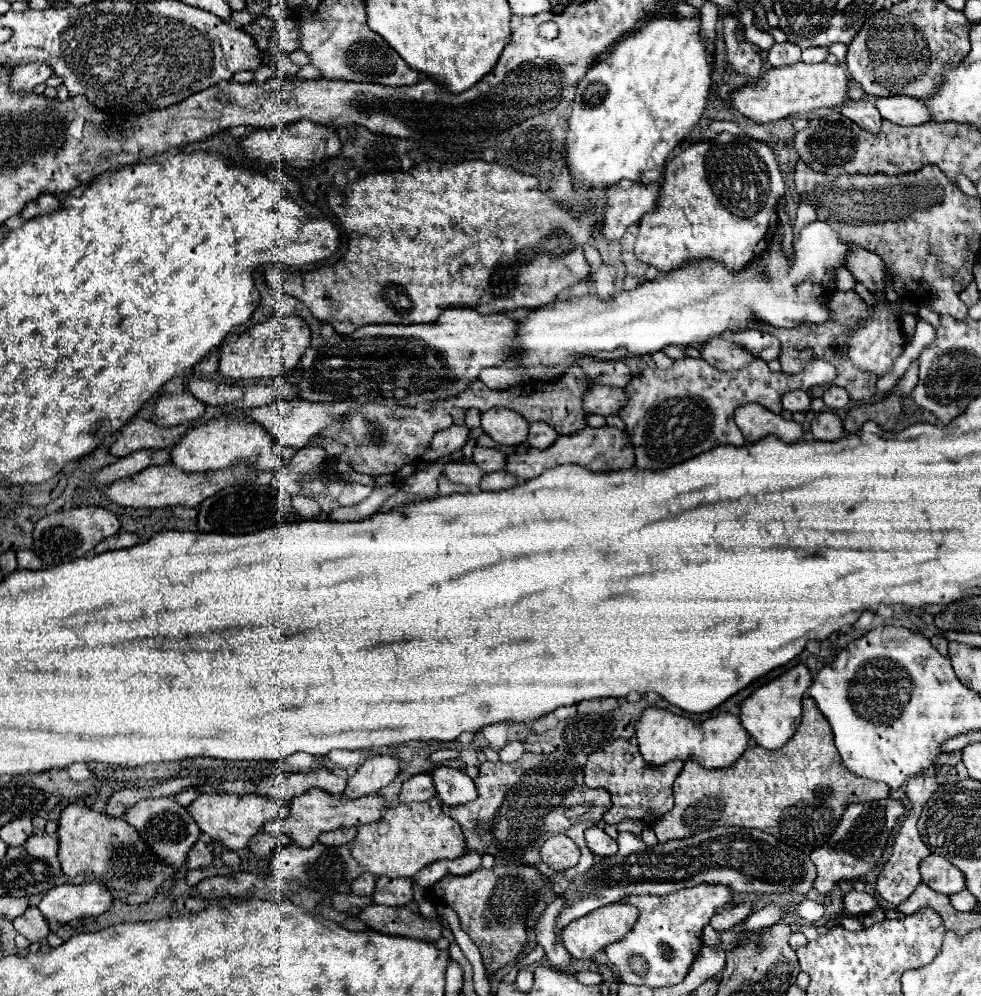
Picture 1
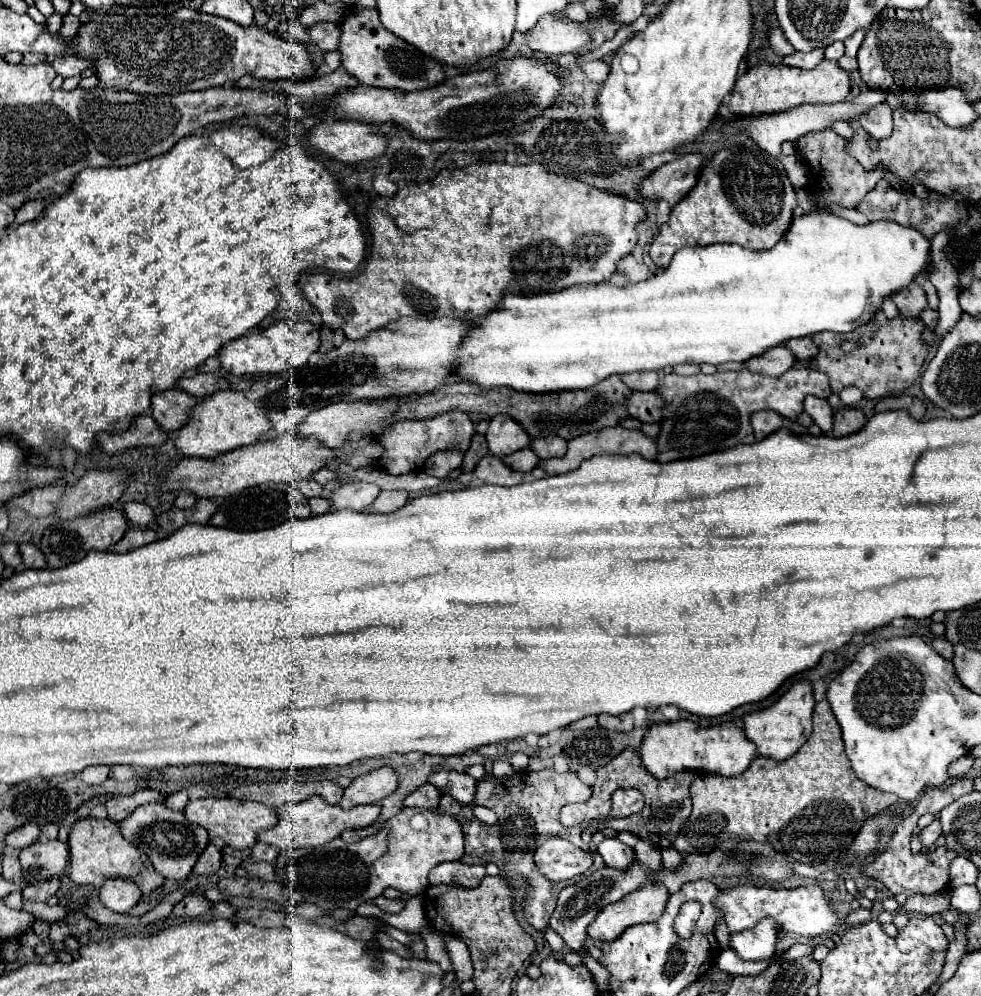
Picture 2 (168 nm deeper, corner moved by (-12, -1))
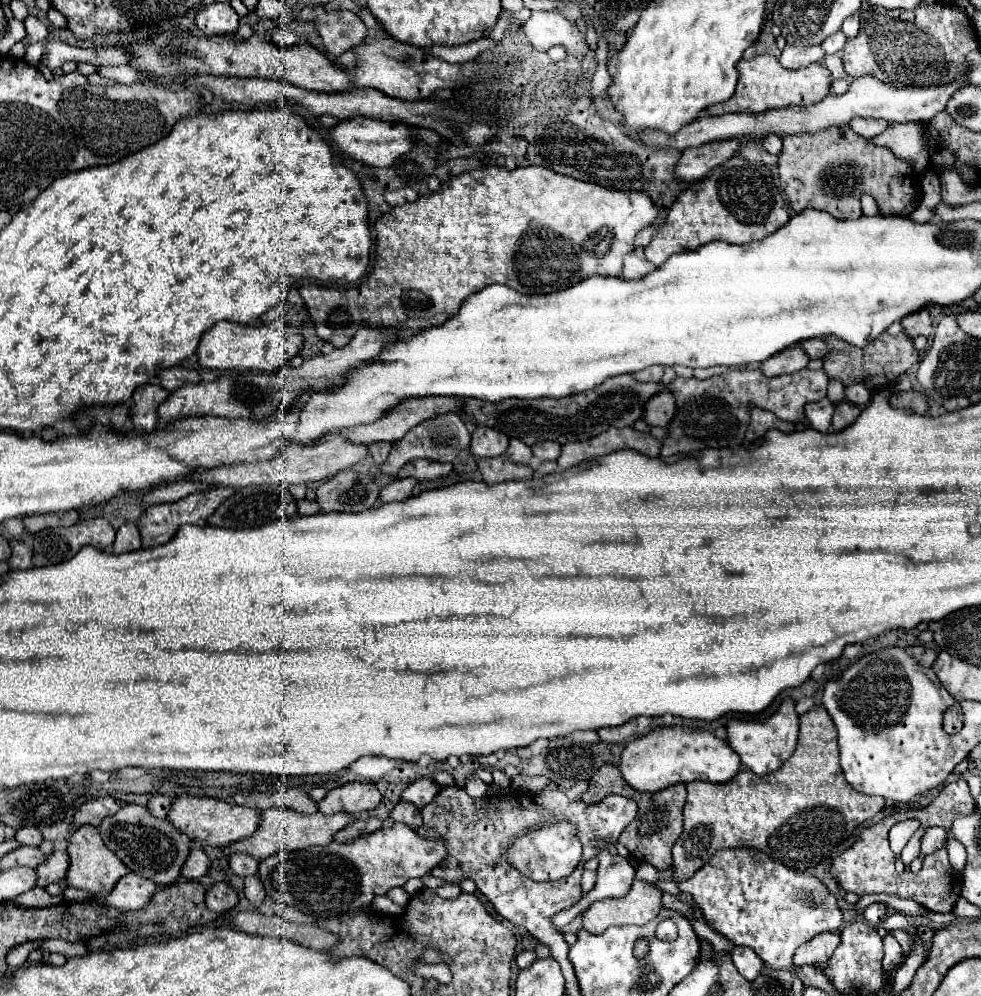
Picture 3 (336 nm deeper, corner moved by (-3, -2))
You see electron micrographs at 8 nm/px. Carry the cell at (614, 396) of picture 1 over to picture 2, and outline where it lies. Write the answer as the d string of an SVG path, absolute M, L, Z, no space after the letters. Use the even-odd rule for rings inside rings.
M633 391L627 401L627 411L629 417L639 419L641 423L659 423L661 421L661 399L655 391L649 393L641 393L641 391Z

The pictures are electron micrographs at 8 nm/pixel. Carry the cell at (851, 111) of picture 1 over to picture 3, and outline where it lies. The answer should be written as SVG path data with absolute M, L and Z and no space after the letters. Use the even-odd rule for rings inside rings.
M854 118L854 122L850 122L850 128L864 138L874 138L882 134L886 126L888 126L886 120L872 120L872 118Z

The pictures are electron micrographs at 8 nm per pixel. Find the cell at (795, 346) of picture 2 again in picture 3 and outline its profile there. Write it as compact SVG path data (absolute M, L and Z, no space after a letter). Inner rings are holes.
M822 338L806 340L806 342L802 342L802 348L806 350L806 354L808 354L810 358L824 358L824 356L826 356L826 350L828 350L826 340L822 340Z

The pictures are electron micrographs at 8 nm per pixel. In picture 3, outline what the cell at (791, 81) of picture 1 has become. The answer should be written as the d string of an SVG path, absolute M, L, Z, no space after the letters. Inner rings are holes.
M760 54L750 60L738 62L738 84L736 92L730 100L710 106L708 114L726 114L726 112L766 112L772 108L784 108L784 106L812 106L814 102L820 102L830 94L830 82L832 76L822 64L810 64L800 70L786 70L780 66L780 62L770 54Z

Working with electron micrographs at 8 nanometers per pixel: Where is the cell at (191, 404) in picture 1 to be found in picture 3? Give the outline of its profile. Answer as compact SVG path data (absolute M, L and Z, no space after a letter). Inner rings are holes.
M158 384L138 386L138 390L134 390L132 394L132 424L140 430L152 432L158 424L156 408L168 398L168 394L170 392Z

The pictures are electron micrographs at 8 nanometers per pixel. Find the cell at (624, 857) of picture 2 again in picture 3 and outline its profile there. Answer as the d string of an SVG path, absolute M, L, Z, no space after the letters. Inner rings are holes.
M602 850L598 854L598 876L594 888L574 906L574 914L584 912L592 902L604 900L604 898L622 898L632 882L634 882L634 868L630 862L622 856L612 856L608 850Z

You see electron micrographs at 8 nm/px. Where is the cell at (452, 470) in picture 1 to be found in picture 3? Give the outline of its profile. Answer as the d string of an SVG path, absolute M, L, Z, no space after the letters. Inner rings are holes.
M506 456L482 458L478 462L478 470L486 484L498 484L498 482L508 482L508 480L526 480L526 478L532 478L532 474L534 474L534 470L530 466L518 466L516 462L510 462Z

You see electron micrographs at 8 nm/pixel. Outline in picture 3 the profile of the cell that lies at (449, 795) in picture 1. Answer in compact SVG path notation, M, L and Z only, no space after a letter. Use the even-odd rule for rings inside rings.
M420 778L420 780L414 780L400 796L402 802L410 802L414 804L416 808L422 810L422 806L426 806L430 800L434 800L434 794L438 794L438 786L430 780L430 778Z

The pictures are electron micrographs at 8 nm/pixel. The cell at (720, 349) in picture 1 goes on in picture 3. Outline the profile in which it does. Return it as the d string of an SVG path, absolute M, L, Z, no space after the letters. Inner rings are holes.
M794 344L786 350L782 350L782 354L774 354L774 358L768 358L766 362L760 364L760 370L766 376L780 376L780 374L794 374L796 370L806 368L808 364L808 354L802 350L800 344Z

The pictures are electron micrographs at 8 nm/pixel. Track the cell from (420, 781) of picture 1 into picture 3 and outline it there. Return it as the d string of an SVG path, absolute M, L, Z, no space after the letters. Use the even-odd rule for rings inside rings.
M398 802L394 806L394 810L390 812L390 818L396 822L402 822L414 830L418 830L422 826L422 816L420 816L420 810L414 806L414 804L408 804L408 802Z

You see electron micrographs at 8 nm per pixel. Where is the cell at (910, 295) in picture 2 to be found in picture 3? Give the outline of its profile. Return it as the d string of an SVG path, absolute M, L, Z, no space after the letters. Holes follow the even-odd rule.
M926 308L916 312L916 314L910 314L910 316L902 318L902 326L904 326L904 332L910 338L916 338L916 336L930 338L932 332L934 332L934 324L932 324L932 318L930 318Z

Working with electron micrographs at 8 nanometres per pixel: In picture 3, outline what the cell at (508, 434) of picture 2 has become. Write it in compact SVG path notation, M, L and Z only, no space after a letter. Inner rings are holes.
M478 426L472 432L472 442L470 442L470 450L474 456L486 458L486 456L502 456L508 448L508 436L488 428L488 426Z

